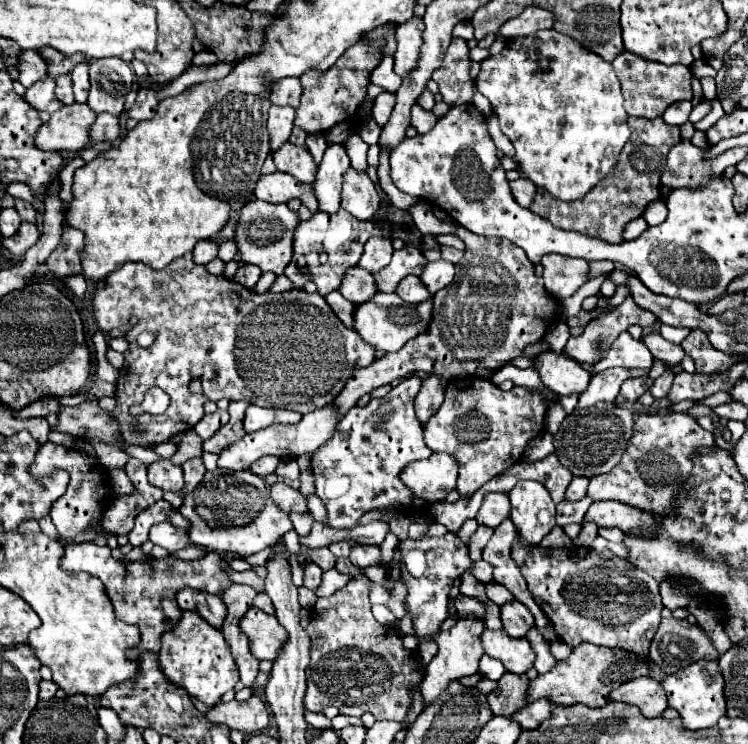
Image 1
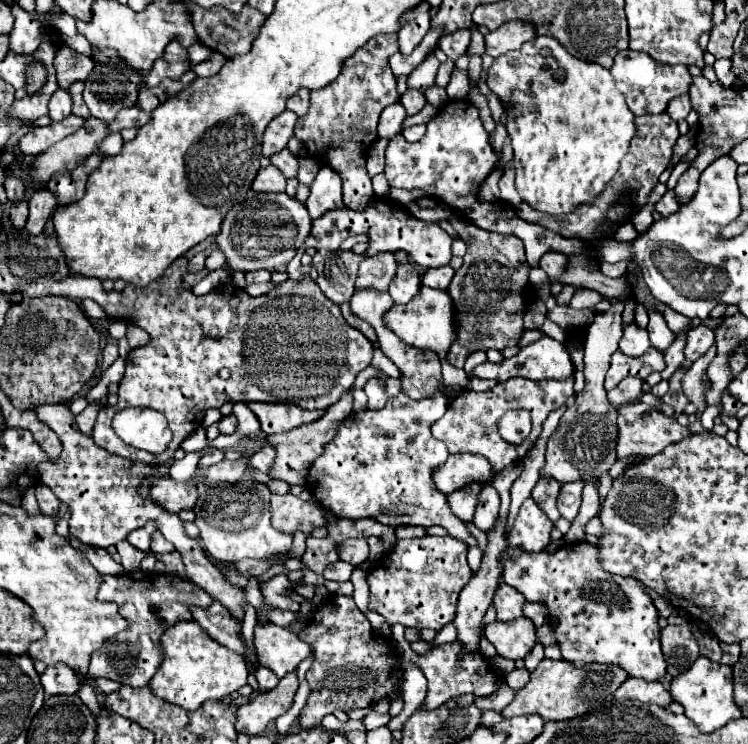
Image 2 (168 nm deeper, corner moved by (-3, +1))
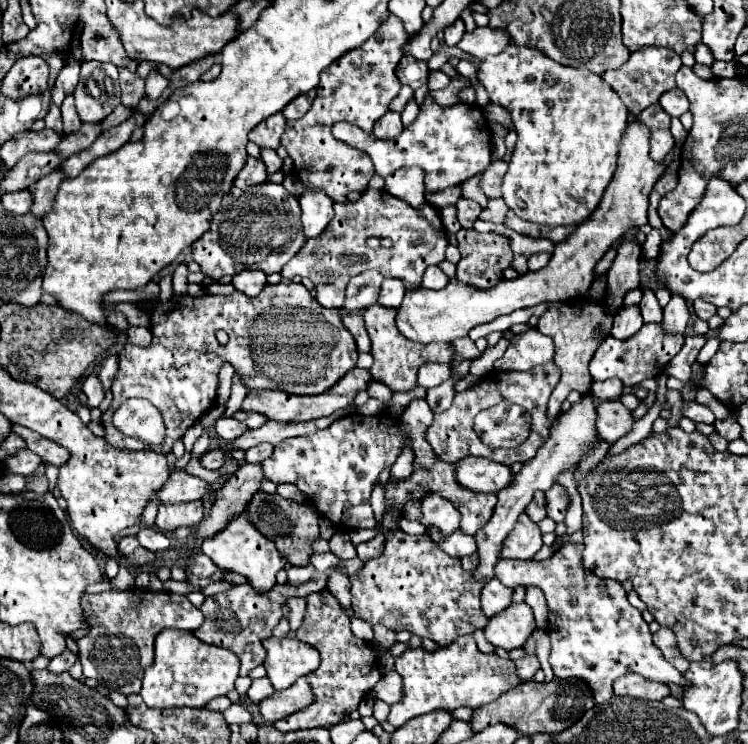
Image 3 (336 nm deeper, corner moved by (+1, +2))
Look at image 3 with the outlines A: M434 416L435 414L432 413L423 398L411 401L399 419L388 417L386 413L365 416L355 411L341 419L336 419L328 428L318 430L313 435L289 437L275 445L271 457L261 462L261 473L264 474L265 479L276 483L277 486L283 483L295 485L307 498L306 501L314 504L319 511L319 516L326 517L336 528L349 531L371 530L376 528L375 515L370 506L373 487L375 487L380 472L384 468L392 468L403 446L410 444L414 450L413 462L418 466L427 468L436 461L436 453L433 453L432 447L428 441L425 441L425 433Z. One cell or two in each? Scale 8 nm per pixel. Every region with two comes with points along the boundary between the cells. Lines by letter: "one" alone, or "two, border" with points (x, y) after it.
A: one

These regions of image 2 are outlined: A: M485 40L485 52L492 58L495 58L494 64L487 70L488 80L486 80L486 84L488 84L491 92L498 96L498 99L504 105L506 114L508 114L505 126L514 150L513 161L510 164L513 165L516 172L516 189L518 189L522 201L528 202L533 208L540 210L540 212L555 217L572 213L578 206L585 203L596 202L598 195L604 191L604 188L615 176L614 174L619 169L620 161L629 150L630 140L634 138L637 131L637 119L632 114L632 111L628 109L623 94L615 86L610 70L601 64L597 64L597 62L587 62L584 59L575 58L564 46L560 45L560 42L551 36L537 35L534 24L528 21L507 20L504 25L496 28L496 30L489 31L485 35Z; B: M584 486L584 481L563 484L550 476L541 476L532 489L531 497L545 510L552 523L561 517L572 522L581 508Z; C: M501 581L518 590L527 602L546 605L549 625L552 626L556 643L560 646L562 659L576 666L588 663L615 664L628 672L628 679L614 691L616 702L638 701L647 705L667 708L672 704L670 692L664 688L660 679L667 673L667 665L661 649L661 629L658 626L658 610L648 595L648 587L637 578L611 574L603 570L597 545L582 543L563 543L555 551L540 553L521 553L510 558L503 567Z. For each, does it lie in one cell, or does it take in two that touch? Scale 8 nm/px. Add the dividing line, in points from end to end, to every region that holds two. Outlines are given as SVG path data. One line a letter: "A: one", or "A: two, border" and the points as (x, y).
A: two, border (537, 35), (518, 48), (504, 52), (495, 59)
B: two, border (563, 484), (556, 500), (557, 509), (561, 516)
C: two, border (629, 677), (642, 677), (646, 680), (659, 681)

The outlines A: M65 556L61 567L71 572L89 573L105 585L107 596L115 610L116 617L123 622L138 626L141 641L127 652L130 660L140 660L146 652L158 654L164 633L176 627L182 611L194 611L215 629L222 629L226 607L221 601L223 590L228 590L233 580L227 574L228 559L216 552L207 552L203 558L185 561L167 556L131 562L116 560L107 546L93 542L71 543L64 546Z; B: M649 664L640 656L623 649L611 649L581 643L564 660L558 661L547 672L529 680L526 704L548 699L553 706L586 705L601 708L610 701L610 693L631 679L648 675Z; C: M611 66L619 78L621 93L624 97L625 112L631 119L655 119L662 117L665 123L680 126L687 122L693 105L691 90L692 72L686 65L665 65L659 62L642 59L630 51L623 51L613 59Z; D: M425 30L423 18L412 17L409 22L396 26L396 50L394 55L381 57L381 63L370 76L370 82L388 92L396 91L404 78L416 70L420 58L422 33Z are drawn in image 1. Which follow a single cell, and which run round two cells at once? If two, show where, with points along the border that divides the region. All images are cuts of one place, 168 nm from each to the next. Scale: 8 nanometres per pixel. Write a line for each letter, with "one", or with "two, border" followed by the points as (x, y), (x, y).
A: two, border (219, 596), (187, 586), (182, 588), (175, 596), (176, 603), (182, 610)
B: one
C: two, border (690, 100), (684, 99), (673, 102), (662, 113), (662, 116)
D: two, border (392, 55), (393, 69), (403, 78)

